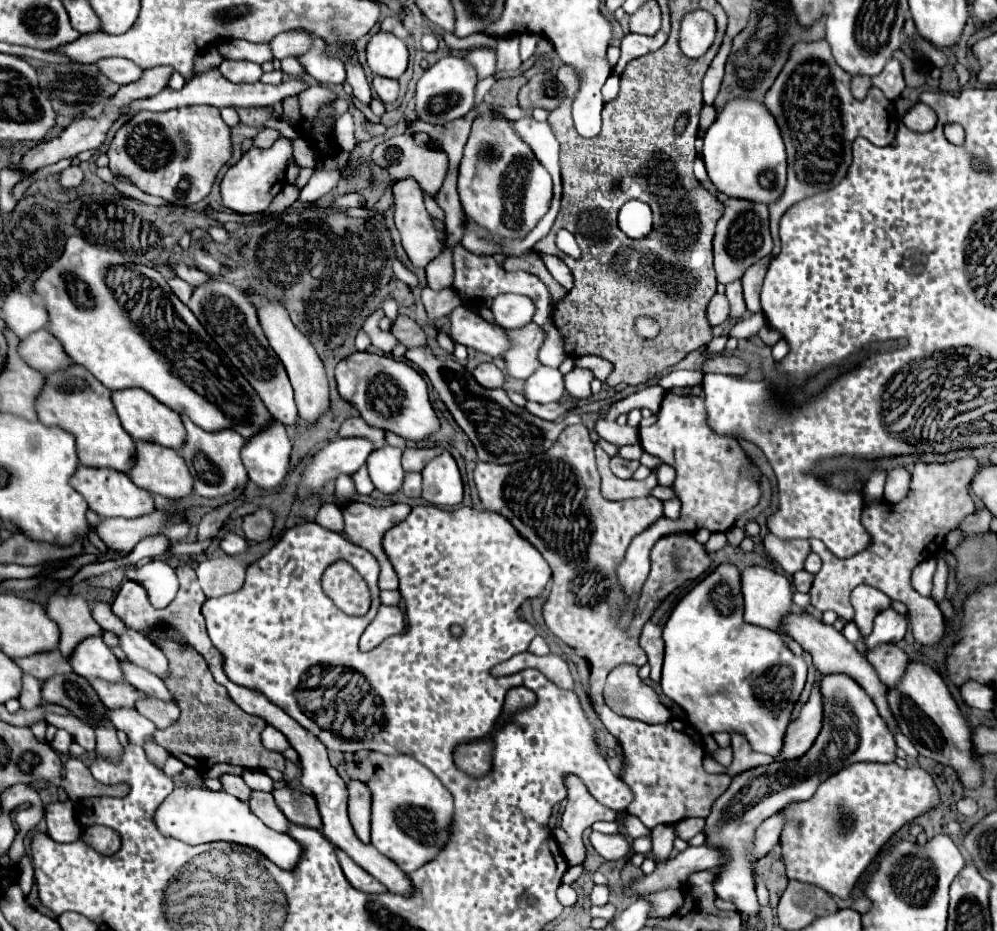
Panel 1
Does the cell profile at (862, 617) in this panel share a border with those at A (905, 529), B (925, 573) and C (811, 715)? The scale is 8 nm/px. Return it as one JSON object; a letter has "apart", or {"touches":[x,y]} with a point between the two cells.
{"A":{"touches":[871,587]},"B":"apart","C":"apart"}

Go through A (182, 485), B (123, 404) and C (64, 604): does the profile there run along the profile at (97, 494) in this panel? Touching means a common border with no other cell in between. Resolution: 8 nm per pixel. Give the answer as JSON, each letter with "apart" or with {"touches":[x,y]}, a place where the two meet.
{"A":{"touches":[138,485]},"B":"apart","C":"apart"}

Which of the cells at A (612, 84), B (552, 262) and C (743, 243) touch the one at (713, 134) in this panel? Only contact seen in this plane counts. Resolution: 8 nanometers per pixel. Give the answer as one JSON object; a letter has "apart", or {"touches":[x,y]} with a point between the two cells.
{"A":"apart","B":"apart","C":{"touches":[742,198]}}

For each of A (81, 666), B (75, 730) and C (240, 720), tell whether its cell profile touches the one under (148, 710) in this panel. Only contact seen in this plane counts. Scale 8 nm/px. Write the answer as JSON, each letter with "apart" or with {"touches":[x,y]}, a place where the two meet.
{"A":"apart","B":"apart","C":{"touches":[176,721]}}

